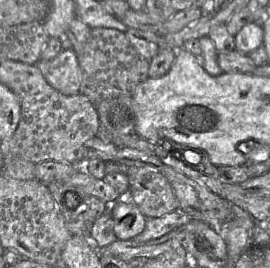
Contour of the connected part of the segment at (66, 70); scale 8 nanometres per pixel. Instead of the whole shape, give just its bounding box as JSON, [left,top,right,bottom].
[35,49,81,95]

